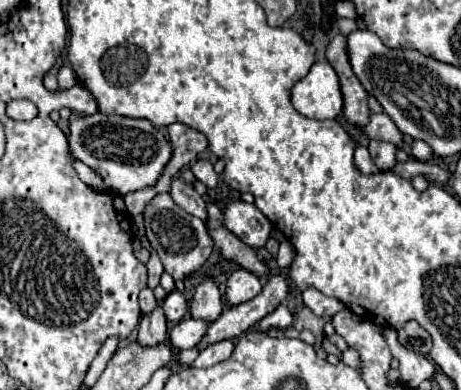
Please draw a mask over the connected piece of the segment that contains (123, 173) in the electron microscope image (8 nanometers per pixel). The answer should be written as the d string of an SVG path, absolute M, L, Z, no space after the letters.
M83 115L69 125L69 153L81 159L97 175L101 175L105 189L113 195L127 195L131 191L153 187L173 155L173 147L165 131L147 119L131 119L121 115Z

